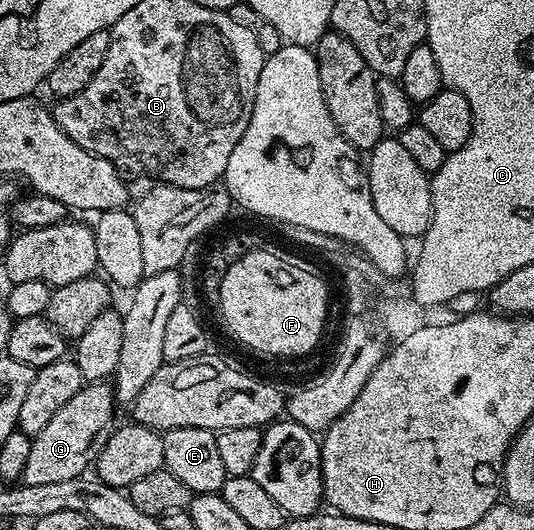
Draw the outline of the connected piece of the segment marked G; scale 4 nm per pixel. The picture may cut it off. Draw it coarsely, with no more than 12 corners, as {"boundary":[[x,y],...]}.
{"boundary":[[85,383],[32,438],[23,484],[85,476],[114,428]]}

